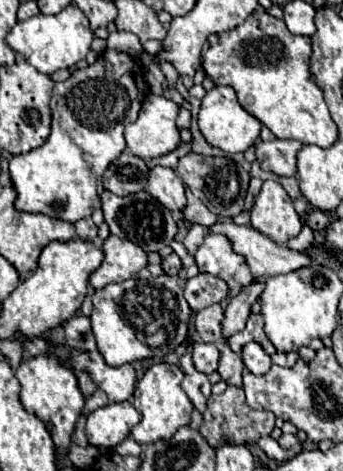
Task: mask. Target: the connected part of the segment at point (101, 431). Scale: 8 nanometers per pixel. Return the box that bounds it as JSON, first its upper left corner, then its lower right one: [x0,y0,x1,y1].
[87,403,141,447]

